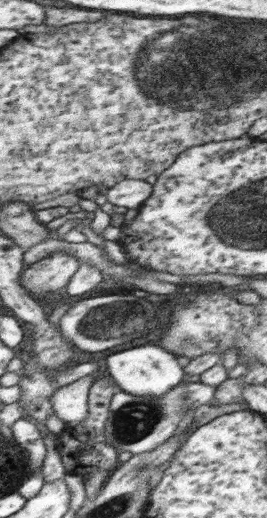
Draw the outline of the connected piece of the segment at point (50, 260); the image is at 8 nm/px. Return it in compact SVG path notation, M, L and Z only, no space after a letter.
M58 251L33 265L25 266L20 280L25 290L38 299L48 292L56 292L68 286L72 282L70 278L73 278L74 272L78 269L76 256L70 256L69 252Z

